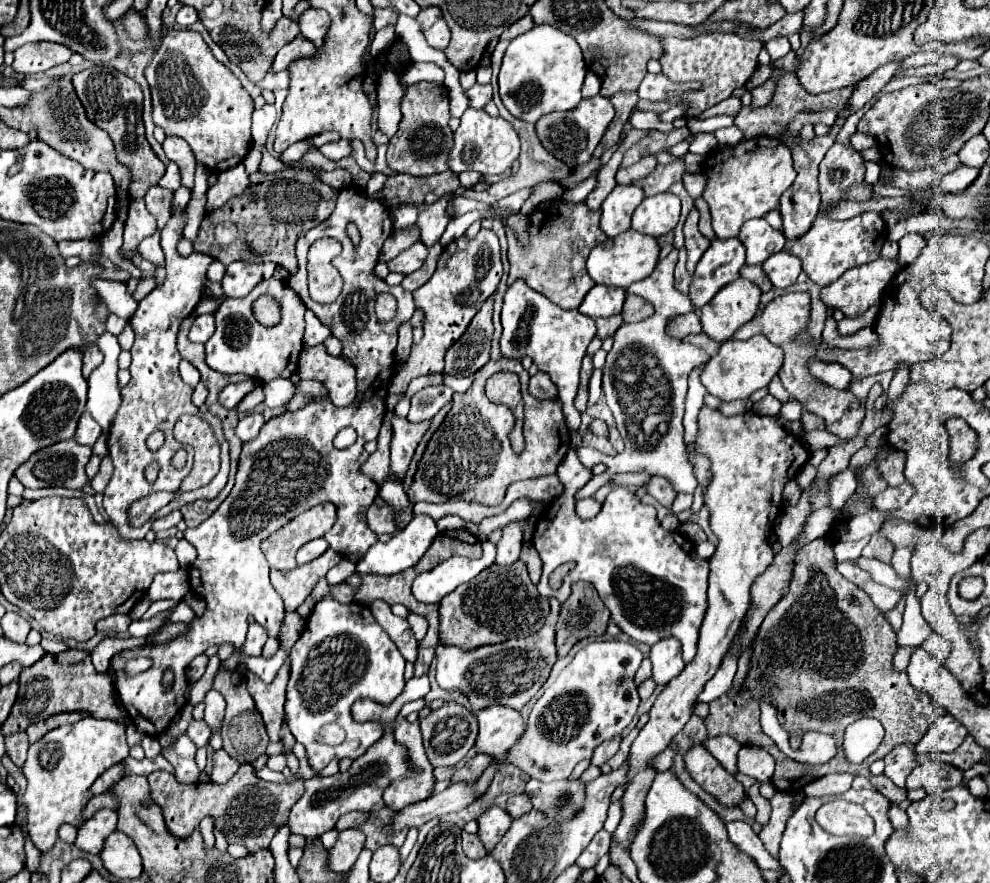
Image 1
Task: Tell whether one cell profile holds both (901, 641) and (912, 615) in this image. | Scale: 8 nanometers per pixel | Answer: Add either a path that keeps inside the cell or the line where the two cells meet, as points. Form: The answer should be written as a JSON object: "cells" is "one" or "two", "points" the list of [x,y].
{"cells":"one","points":[[912,628]]}

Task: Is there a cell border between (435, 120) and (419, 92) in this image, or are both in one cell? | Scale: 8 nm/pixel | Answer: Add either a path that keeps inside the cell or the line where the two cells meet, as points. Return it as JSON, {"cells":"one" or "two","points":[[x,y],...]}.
{"cells":"one","points":[[428,104]]}

